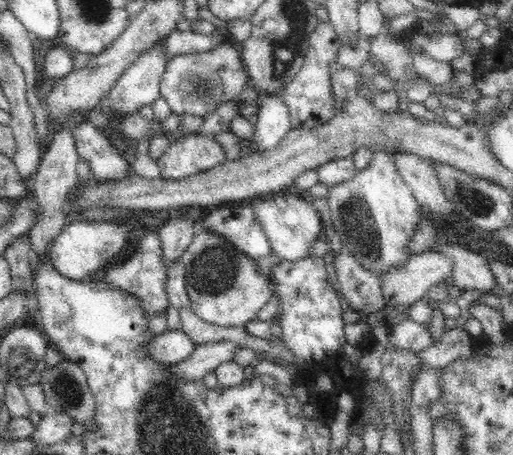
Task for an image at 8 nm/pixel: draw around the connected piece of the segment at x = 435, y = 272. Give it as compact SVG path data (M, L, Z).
M424 251L418 254L408 256L406 262L394 264L394 268L389 268L380 272L378 281L380 281L380 293L386 306L406 306L424 297L430 288L444 278L452 277L450 274L450 261L436 251Z

